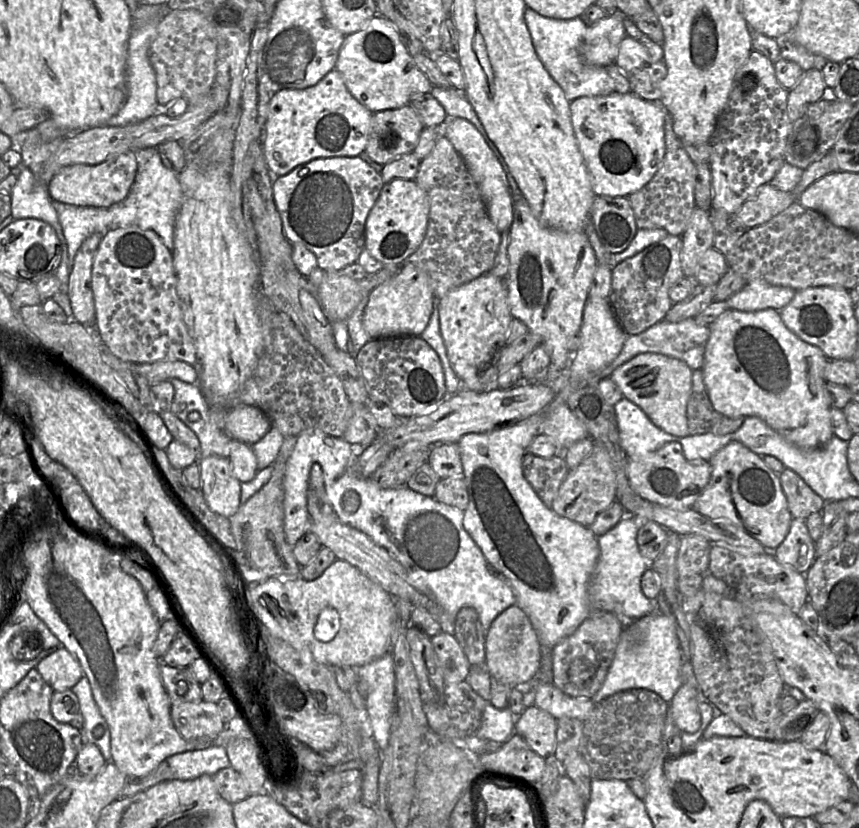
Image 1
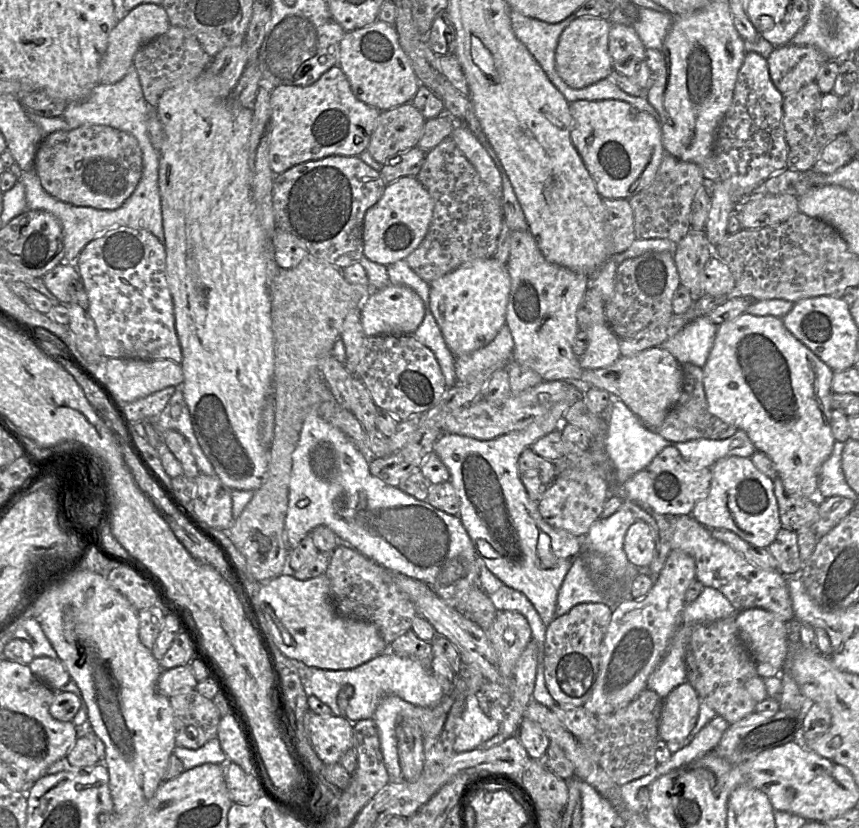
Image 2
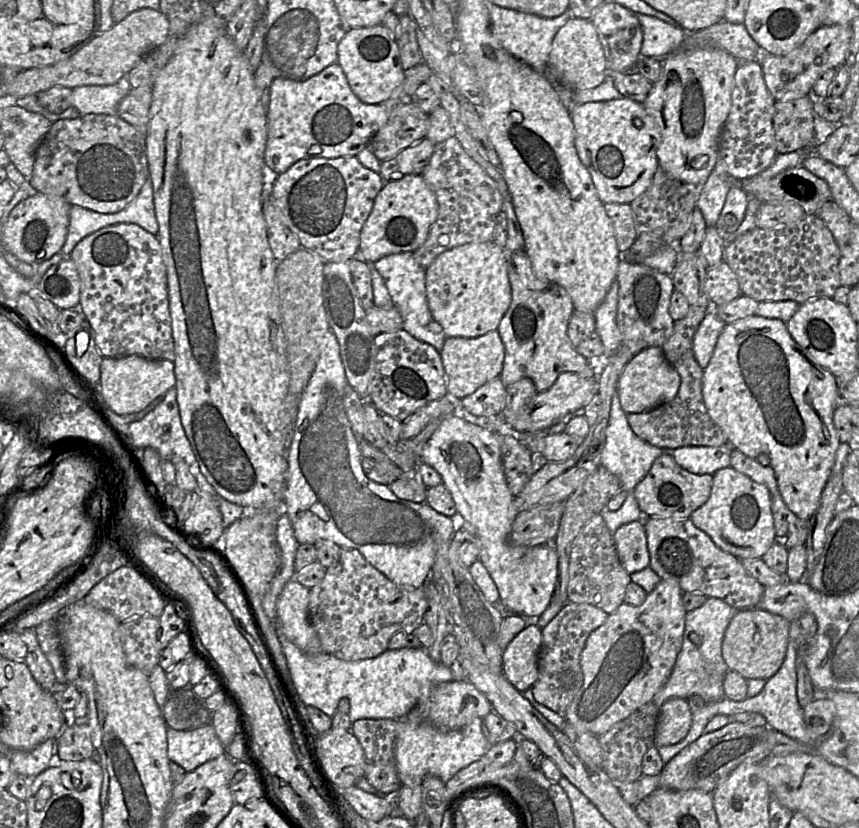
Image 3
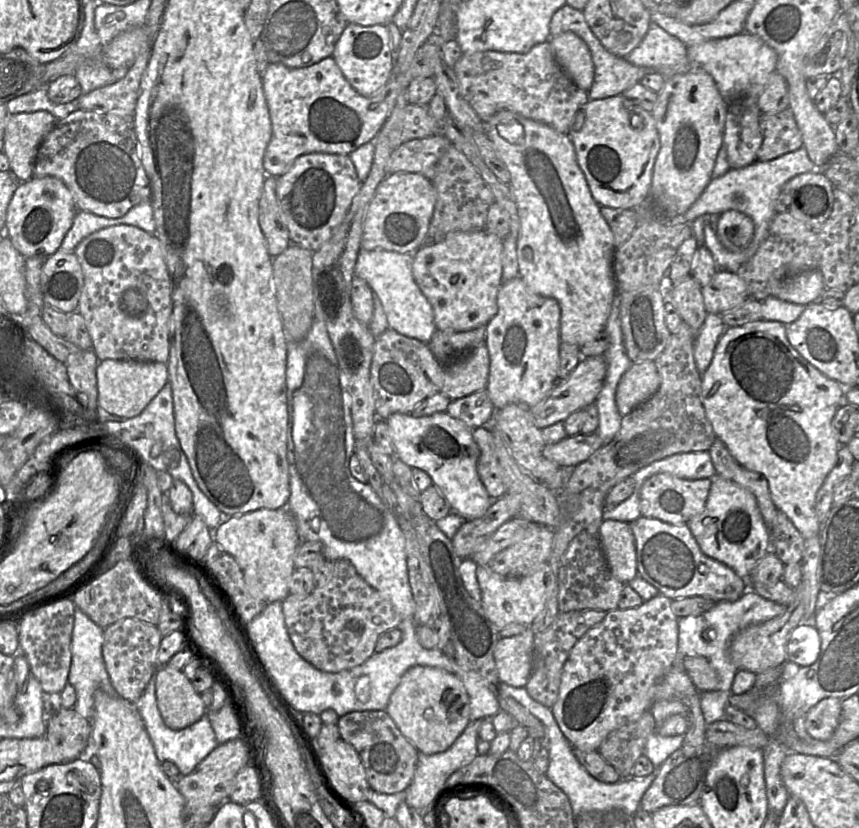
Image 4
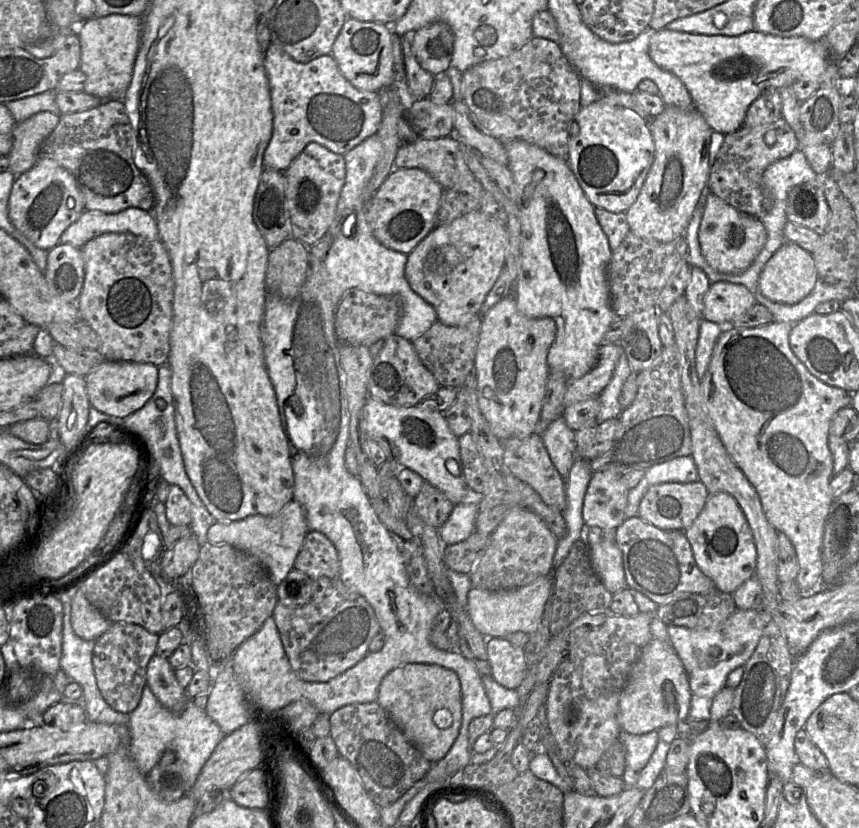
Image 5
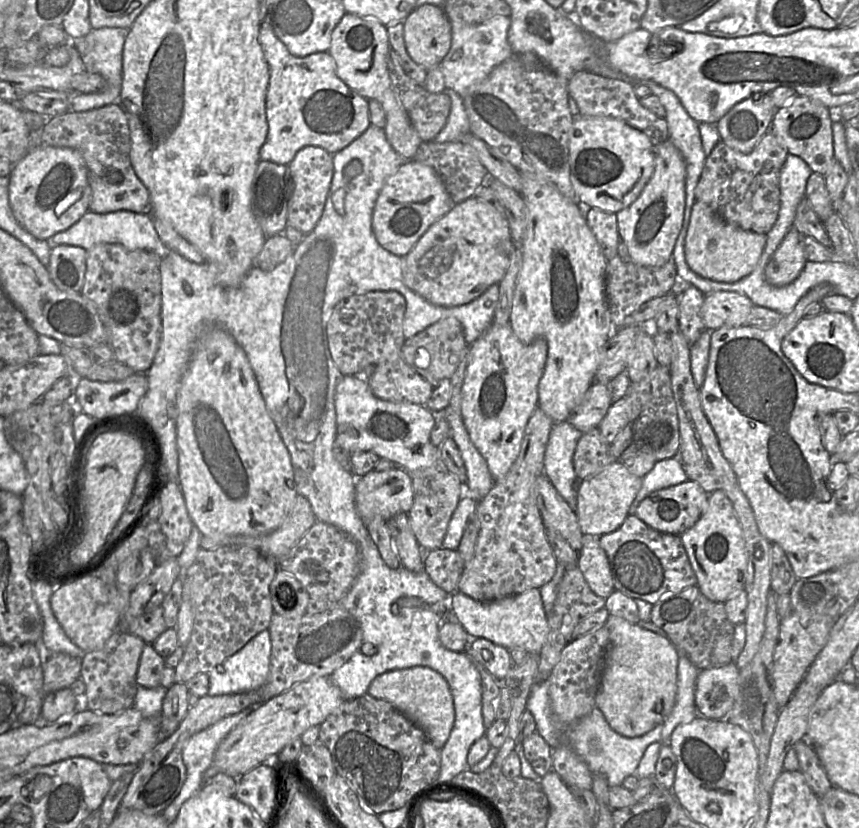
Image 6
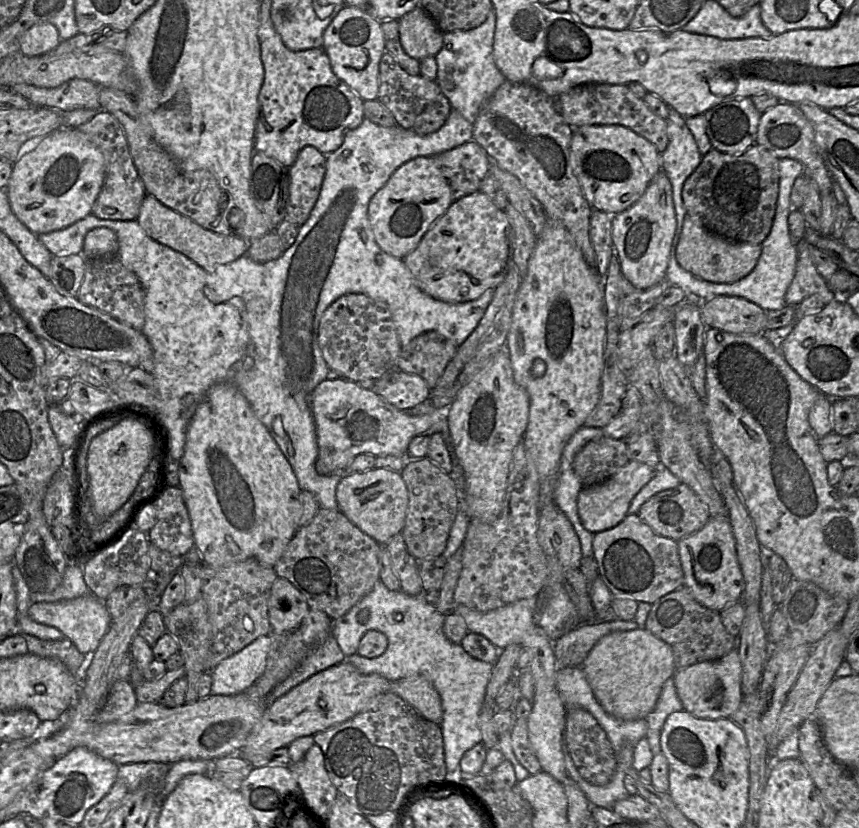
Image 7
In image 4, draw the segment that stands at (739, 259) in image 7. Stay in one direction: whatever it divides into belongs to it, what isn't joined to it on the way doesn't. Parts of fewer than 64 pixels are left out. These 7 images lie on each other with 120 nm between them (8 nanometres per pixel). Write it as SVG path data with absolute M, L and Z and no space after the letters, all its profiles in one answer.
M727 210L720 214L717 237L729 251L742 251L753 240L755 225L746 214L737 210Z

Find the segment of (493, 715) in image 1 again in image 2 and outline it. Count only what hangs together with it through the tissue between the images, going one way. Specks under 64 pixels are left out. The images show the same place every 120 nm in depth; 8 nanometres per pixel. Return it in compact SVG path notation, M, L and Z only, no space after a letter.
M476 695L467 698L465 708L455 726L455 753L479 748L499 733L500 723L483 712Z

